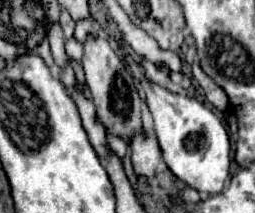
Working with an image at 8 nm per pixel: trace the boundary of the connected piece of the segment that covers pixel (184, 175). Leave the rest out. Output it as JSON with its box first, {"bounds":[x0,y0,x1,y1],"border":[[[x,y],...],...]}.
{"bounds":[143,81,229,195],"border":[[[151,81],[143,83],[147,95],[147,107],[155,121],[155,133],[161,145],[163,159],[171,173],[185,185],[197,189],[199,193],[217,195],[223,191],[225,179],[229,177],[229,137],[217,115],[195,99],[171,93]]]}

